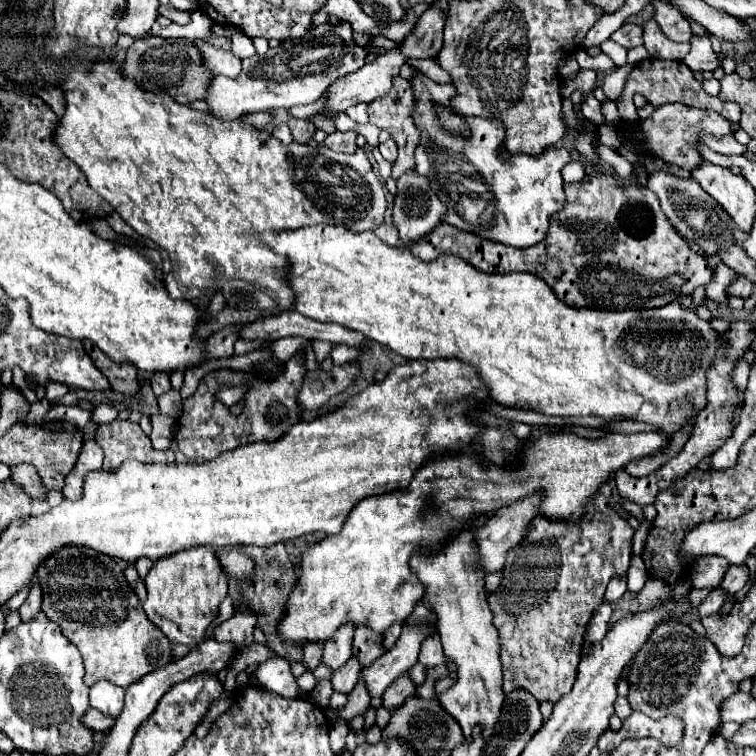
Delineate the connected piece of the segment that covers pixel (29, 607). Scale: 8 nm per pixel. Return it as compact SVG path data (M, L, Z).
M36 583L36 585L32 585L28 599L26 599L24 605L20 607L22 621L30 621L32 617L36 617L36 615L40 613L40 605L42 605L42 591L40 591L40 585Z

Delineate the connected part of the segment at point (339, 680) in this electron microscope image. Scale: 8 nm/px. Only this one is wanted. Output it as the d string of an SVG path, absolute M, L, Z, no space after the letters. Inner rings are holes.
M352 657L352 659L346 661L344 667L336 669L336 671L332 673L332 679L330 679L330 681L332 681L334 691L348 695L348 693L354 689L356 681L358 681L358 675L360 675L360 663L358 663L356 657Z

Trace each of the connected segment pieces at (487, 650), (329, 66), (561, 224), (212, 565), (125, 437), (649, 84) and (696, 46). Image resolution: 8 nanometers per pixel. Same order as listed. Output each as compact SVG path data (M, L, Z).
M464 531L454 539L456 541L450 539L436 555L424 557L422 553L416 553L412 557L412 571L426 587L424 599L438 613L438 633L442 637L444 655L454 659L458 665L456 683L438 695L440 707L444 707L444 711L458 721L464 737L470 737L476 723L484 723L484 737L490 739L494 729L486 723L498 721L504 703L498 631L492 625L492 611L486 603L484 573L476 567L476 545L472 545L472 531Z
M324 23L296 41L282 41L278 47L268 49L262 57L250 57L242 61L242 73L236 79L216 75L212 79L206 103L210 113L220 119L238 119L248 111L268 111L276 107L290 109L294 105L314 103L324 89L338 77L354 73L366 63L368 51L356 45L348 23L330 25Z
M604 171L602 175L586 177L578 183L564 183L566 203L560 213L552 215L548 233L540 245L532 245L528 249L514 249L508 245L500 245L496 241L484 241L474 233L460 231L452 225L440 223L428 237L414 241L408 249L414 257L422 261L432 261L442 253L450 253L470 261L476 269L484 273L508 273L508 271L530 271L544 279L548 287L564 301L566 305L574 305L576 309L604 309L604 311L624 311L624 309L656 309L676 301L686 295L686 289L698 287L698 277L710 277L710 265L706 255L694 251L684 237L670 225L658 205L658 197L646 187L622 185L614 173Z
M188 549L172 557L162 557L152 565L144 581L148 589L148 599L144 601L148 619L158 625L170 641L190 647L200 645L204 631L216 619L218 607L228 593L228 579L214 549Z
M116 419L108 425L100 425L96 433L96 443L104 449L104 469L118 469L126 459L136 459L140 463L174 463L174 453L170 449L156 451L148 435L138 423Z
M644 59L642 63L634 65L632 73L628 75L624 93L620 97L618 111L622 115L622 119L634 119L634 103L632 103L632 95L640 93L646 97L646 101L650 101L654 107L660 107L664 103L682 103L688 107L698 107L698 109L712 109L716 113L720 113L726 121L730 121L732 125L736 125L740 121L740 105L736 103L728 103L722 101L718 97L712 97L708 93L704 93L702 89L702 81L696 79L692 75L692 71L680 63L680 61L662 61L662 59Z
M692 35L690 37L690 53L684 57L684 63L696 71L696 73L702 73L702 71L714 71L718 67L718 61L716 61L716 53L712 51L712 45L710 45L710 39L708 37L698 37L698 35Z

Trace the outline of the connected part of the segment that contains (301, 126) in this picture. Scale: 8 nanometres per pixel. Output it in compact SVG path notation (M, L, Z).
M290 119L288 127L292 131L292 137L298 143L308 143L308 139L312 139L314 133L314 125L308 119Z

